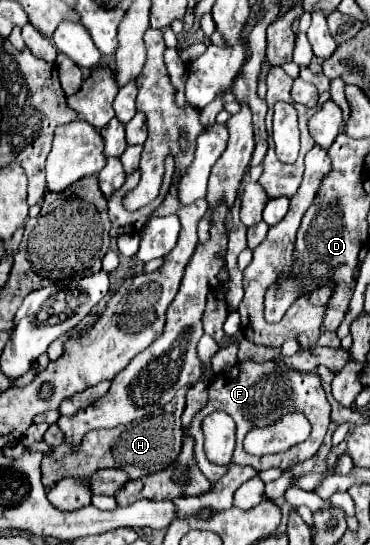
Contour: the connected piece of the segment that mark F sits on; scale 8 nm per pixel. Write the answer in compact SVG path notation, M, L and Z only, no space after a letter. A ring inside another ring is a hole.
M242 361L236 367L232 367L228 373L216 375L212 379L212 383L210 383L208 389L210 389L208 405L194 417L194 421L188 427L188 433L196 439L196 451L194 451L194 455L196 455L196 461L198 461L200 469L202 469L202 473L206 475L206 479L210 483L216 483L226 473L226 467L212 465L206 459L206 453L204 453L204 447L202 447L204 445L204 435L202 435L202 427L200 425L202 425L202 421L204 421L204 417L208 413L226 411L236 421L238 437L236 437L236 449L234 449L234 463L238 463L238 465L250 465L250 467L254 467L258 471L264 471L264 469L270 469L270 467L278 467L280 471L286 471L292 465L310 459L318 451L318 447L322 445L324 435L328 431L330 403L326 401L326 395L324 395L324 389L320 385L318 373L298 373L298 371L292 371L288 367L280 367L276 361L268 361L268 363L262 363L262 365L256 365L252 361ZM294 409L300 409L306 415L306 419L310 421L310 425L312 425L310 437L304 443L294 445L292 449L288 449L284 453L276 453L272 457L248 457L248 453L242 449L244 435L252 427L256 427L256 425L268 425L270 421L276 421L280 415L290 413Z

